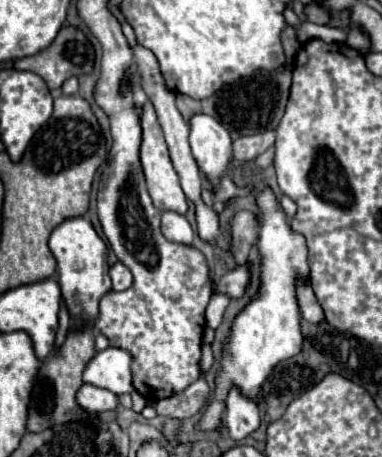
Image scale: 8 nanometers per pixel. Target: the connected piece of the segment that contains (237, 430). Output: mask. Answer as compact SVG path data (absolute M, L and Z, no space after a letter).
M237 386L227 394L227 416L225 422L229 426L231 438L241 440L251 434L259 426L259 410L251 398L245 398Z

